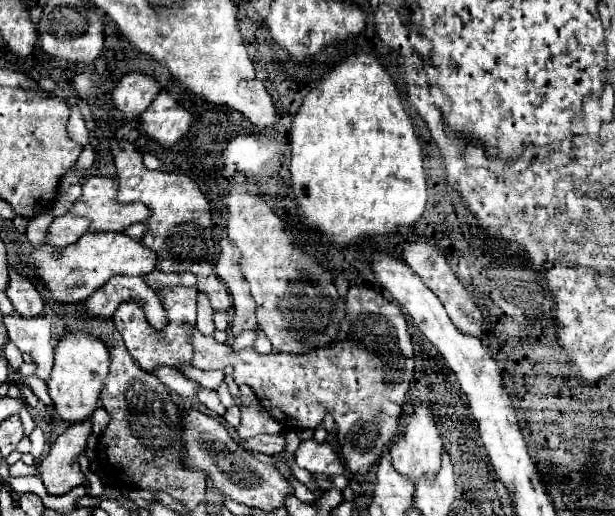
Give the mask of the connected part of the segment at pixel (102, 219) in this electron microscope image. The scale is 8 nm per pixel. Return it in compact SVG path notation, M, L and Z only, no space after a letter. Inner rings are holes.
M91 176L83 182L83 194L69 208L73 216L91 220L91 232L119 230L123 232L133 222L143 222L149 214L141 202L121 204L115 200L115 180Z

